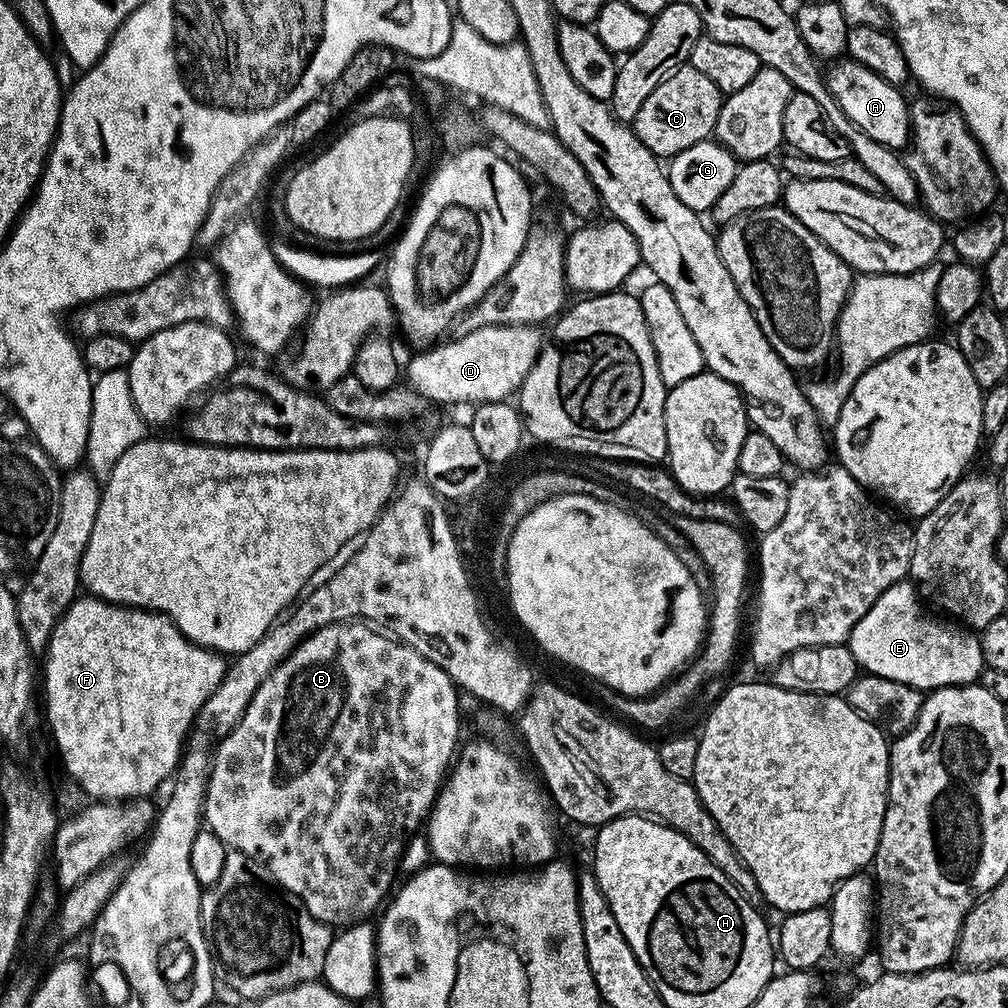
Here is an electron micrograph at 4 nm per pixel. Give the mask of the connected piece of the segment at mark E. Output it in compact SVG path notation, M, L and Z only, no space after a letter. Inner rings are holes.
M900 581L884 591L862 621L854 626L846 641L857 665L869 675L902 682L903 685L910 685L923 692L975 683L985 669L979 637L955 621L938 617L944 619L940 620L924 614L923 607L923 599L911 581Z

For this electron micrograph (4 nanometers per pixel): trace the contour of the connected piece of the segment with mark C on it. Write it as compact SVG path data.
M685 63L669 73L660 85L654 86L630 127L646 150L658 158L671 158L715 133L721 103L722 93L718 86L714 86L706 74L694 70L692 64Z

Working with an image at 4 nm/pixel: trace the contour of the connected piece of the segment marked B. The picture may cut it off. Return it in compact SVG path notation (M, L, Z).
M345 622L343 624L331 624L325 628L320 628L314 634L307 636L307 638L273 670L270 674L270 678L266 678L266 682L262 682L262 686L258 686L258 694L254 694L250 706L246 706L243 718L236 723L232 732L229 732L227 736L223 737L223 739L217 743L220 745L217 746L216 752L214 748L214 755L210 760L208 789L204 795L203 823L207 825L210 831L218 837L220 841L223 842L225 848L233 852L246 854L255 860L261 860L270 870L270 874L274 874L274 878L278 878L280 885L286 890L290 890L290 894L294 894L300 901L302 901L306 906L306 910L310 910L310 914L314 914L314 918L318 918L322 923L329 926L351 926L367 921L369 919L368 915L370 915L376 907L379 909L381 905L385 903L386 897L389 893L393 891L394 883L392 884L392 879L396 876L396 868L398 872L398 869L401 867L404 849L409 839L415 837L417 833L419 833L416 831L418 831L419 828L421 831L422 825L427 821L438 799L438 793L442 788L442 781L445 779L446 773L449 771L450 765L453 763L454 753L457 751L458 745L461 743L460 699L462 699L461 693L458 691L456 683L454 683L446 674L446 670L442 670L442 666L438 666L434 662L430 662L422 654L418 654L418 650L414 650L409 644L403 644L400 640L397 640L391 635L385 634L383 631L377 630L375 627L369 626L364 622Z

